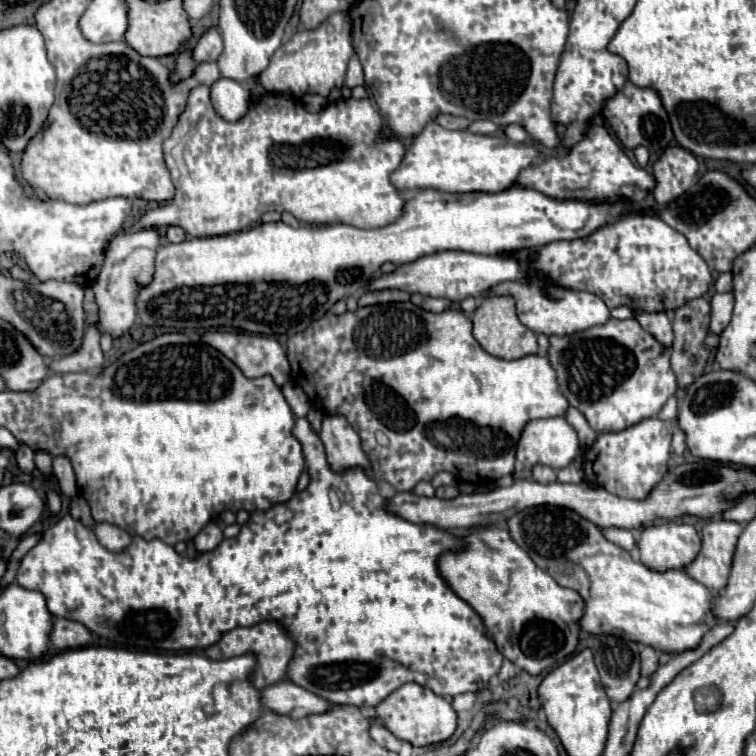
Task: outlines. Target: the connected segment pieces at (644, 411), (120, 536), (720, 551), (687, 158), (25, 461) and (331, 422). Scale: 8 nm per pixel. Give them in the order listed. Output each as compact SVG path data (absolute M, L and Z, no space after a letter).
M610 318L602 326L592 326L572 336L552 336L548 350L550 364L558 374L560 390L564 392L564 396L568 396L570 406L584 412L590 426L598 432L620 432L646 418L654 418L662 410L666 400L676 394L676 378L672 376L668 352L670 348L662 346L652 334L644 332L644 328L640 328L634 318Z
M102 522L102 524L98 524L98 540L104 548L108 548L112 552L122 552L132 542L132 536L128 532L124 532L122 528Z
M728 520L706 522L706 536L702 536L702 550L696 560L686 568L688 576L700 580L700 584L720 592L728 584L732 556L736 550L742 526Z
M670 146L662 156L652 164L652 176L656 178L654 200L664 206L670 204L676 196L682 196L698 172L698 162L682 146Z
M22 444L18 450L16 450L16 462L18 462L18 468L22 472L28 472L32 474L34 472L34 452L30 446Z
M324 414L318 436L324 444L328 464L332 466L332 470L342 472L352 466L368 468L368 456L364 456L364 450L360 448L360 436L346 422L344 416Z

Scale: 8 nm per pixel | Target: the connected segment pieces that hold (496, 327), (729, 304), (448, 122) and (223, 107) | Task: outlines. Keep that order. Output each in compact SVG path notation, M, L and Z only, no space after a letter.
M486 296L476 308L472 322L474 322L474 338L492 356L498 356L504 360L516 360L528 354L536 354L538 350L536 334L528 330L524 324L520 324L512 296Z
M724 292L724 294L714 294L712 298L712 322L710 322L710 332L712 334L720 334L732 316L732 308L734 308L734 294L732 292Z
M440 114L436 118L436 122L448 130L466 130L470 120L468 118L458 118L458 116L452 116L452 114Z
M220 78L216 84L210 86L210 100L218 116L236 122L244 118L244 114L250 110L252 92L248 92L246 84L230 78Z

